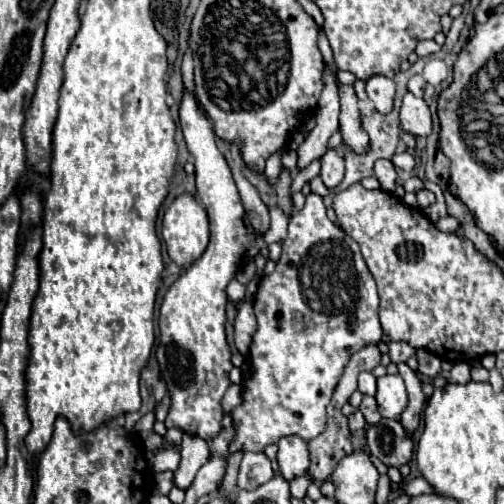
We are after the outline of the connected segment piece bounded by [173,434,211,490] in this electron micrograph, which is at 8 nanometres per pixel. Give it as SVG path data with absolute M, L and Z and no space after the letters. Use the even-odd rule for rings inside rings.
M185 434L183 444L181 444L181 464L175 470L173 484L181 490L187 490L191 486L191 482L195 480L197 470L209 460L209 454L211 454L211 450L205 440Z

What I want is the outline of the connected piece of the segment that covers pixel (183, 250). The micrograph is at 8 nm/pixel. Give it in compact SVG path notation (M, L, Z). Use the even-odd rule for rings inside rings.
M189 194L179 196L163 216L163 240L169 258L179 266L191 266L209 244L209 222L203 206Z

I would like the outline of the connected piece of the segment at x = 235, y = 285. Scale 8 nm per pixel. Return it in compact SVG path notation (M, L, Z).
M233 278L233 280L229 282L229 286L227 286L227 294L229 294L229 298L231 298L233 302L239 302L239 300L243 300L243 296L245 296L245 286L243 286L237 278Z

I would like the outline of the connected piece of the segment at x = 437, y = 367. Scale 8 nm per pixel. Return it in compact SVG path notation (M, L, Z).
M416 350L416 357L418 360L417 371L423 376L429 378L436 377L441 372L442 360L428 350Z

